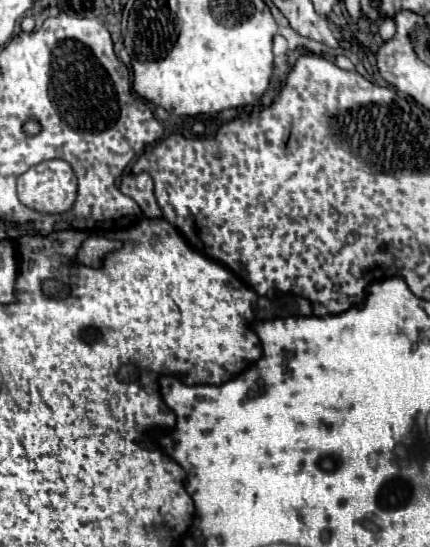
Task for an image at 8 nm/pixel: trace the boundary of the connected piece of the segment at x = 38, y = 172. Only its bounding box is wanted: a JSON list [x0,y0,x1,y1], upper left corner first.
[18,160,78,212]

